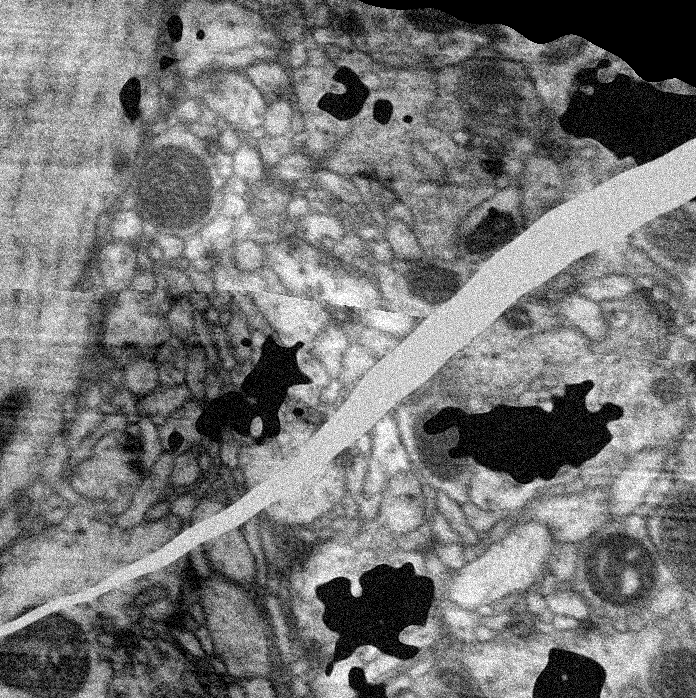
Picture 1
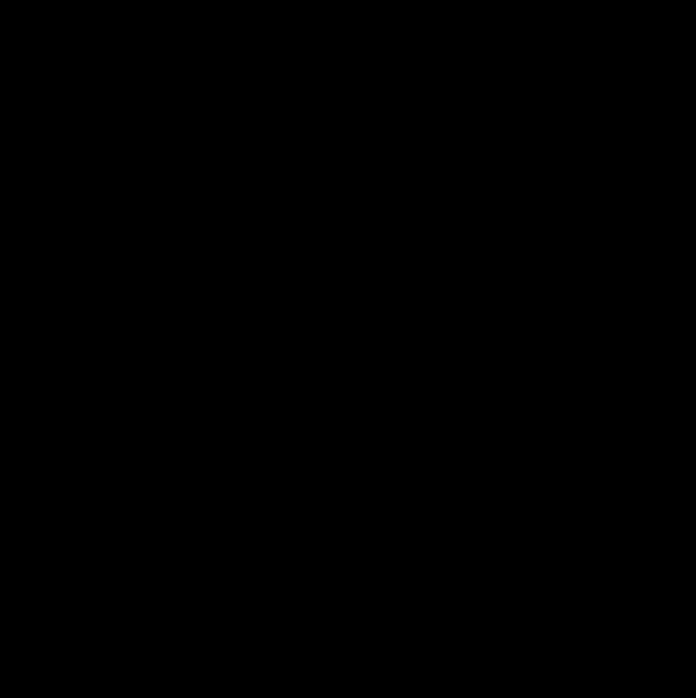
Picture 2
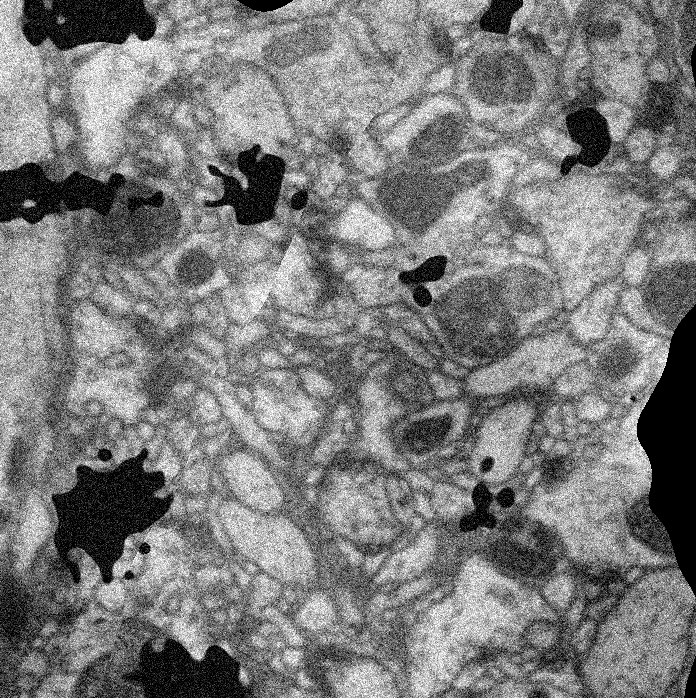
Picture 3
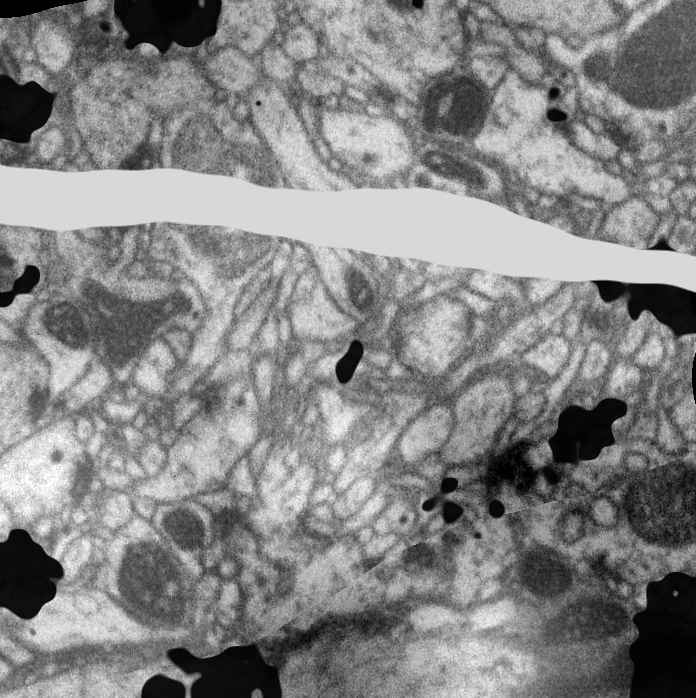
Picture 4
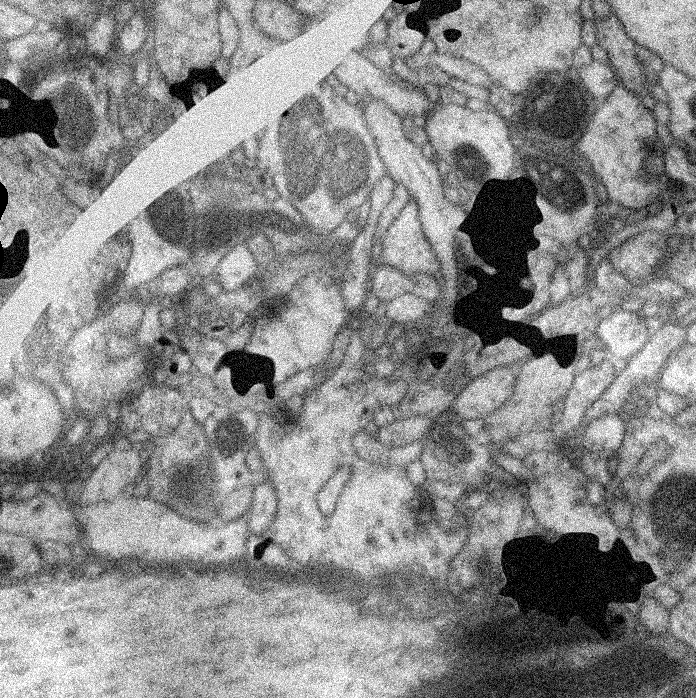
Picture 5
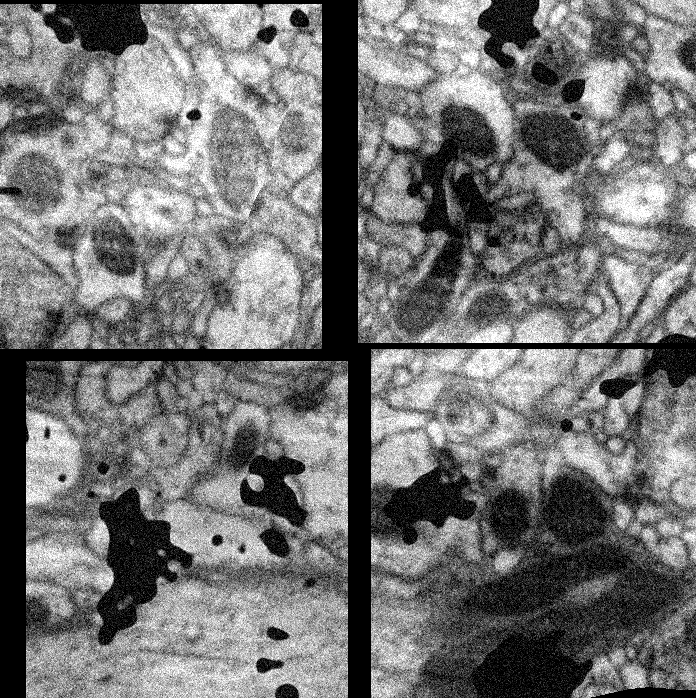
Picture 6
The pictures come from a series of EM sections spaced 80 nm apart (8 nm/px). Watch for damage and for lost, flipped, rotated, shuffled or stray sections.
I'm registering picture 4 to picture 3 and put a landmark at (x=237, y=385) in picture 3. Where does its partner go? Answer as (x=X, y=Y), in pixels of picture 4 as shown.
(x=337, y=471)

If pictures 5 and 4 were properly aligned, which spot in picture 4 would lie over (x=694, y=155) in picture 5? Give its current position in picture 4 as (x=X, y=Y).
(x=596, y=126)

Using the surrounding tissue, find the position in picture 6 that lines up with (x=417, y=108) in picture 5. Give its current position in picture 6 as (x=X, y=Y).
(x=404, y=74)

